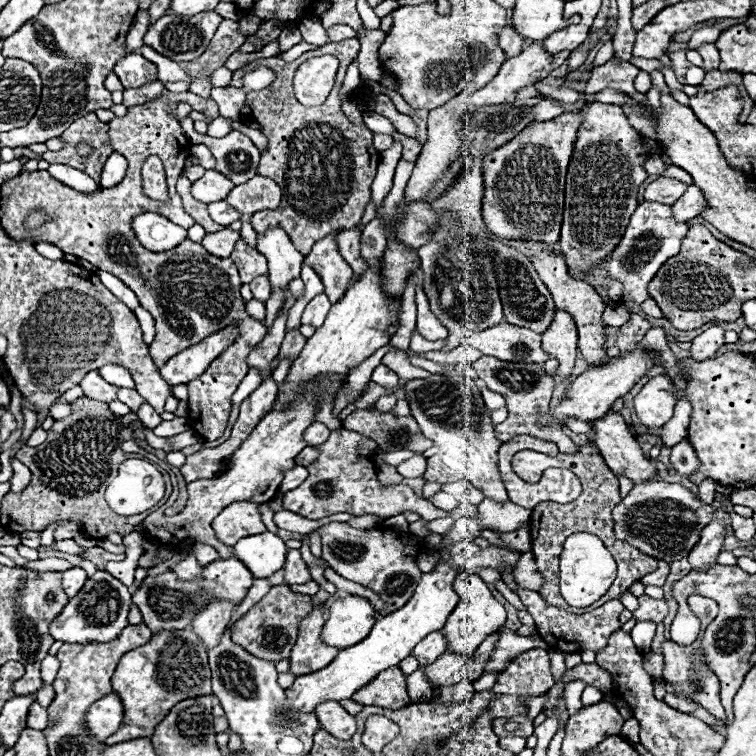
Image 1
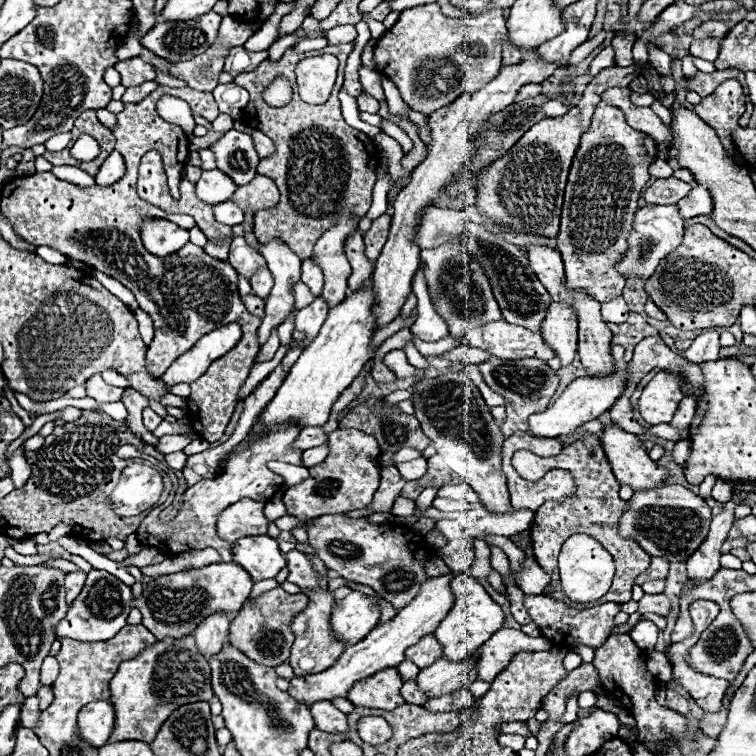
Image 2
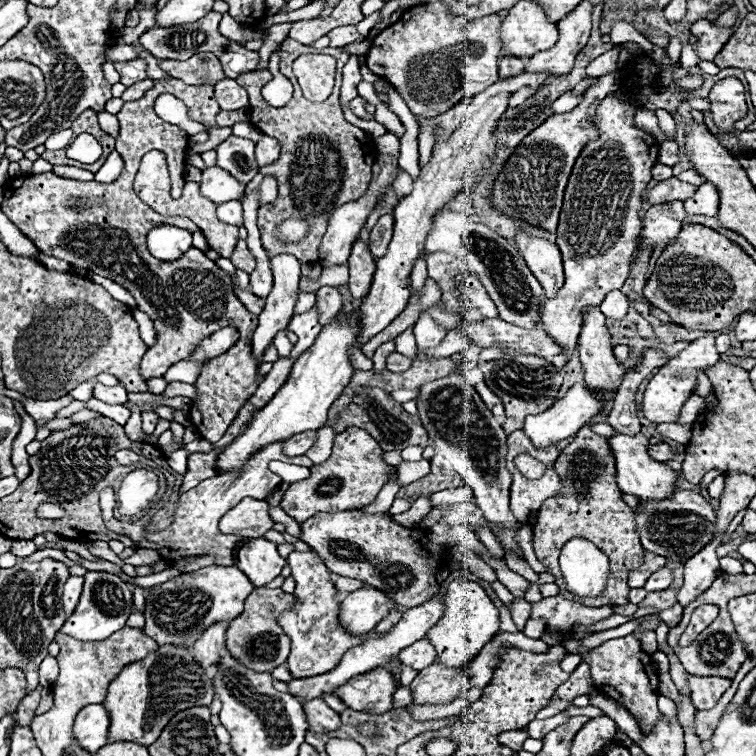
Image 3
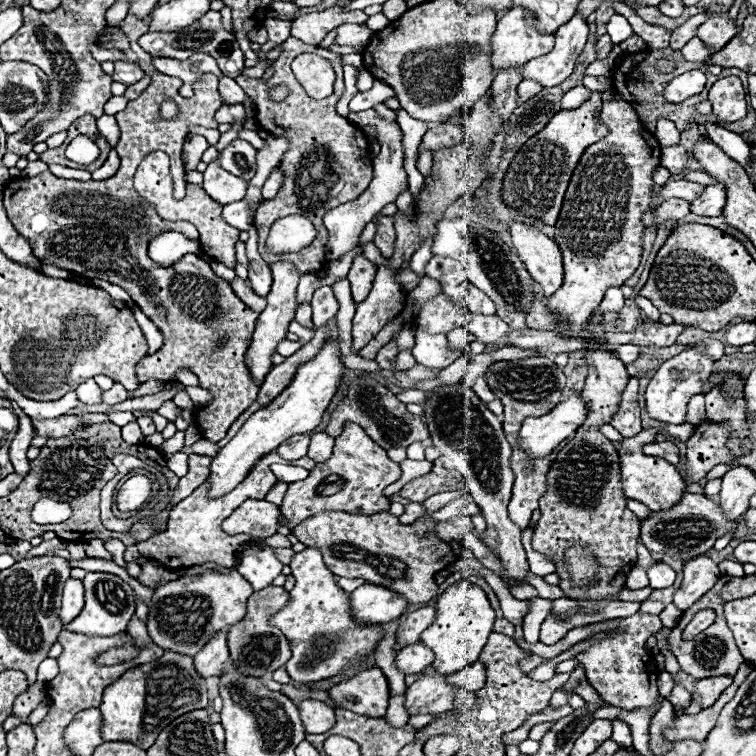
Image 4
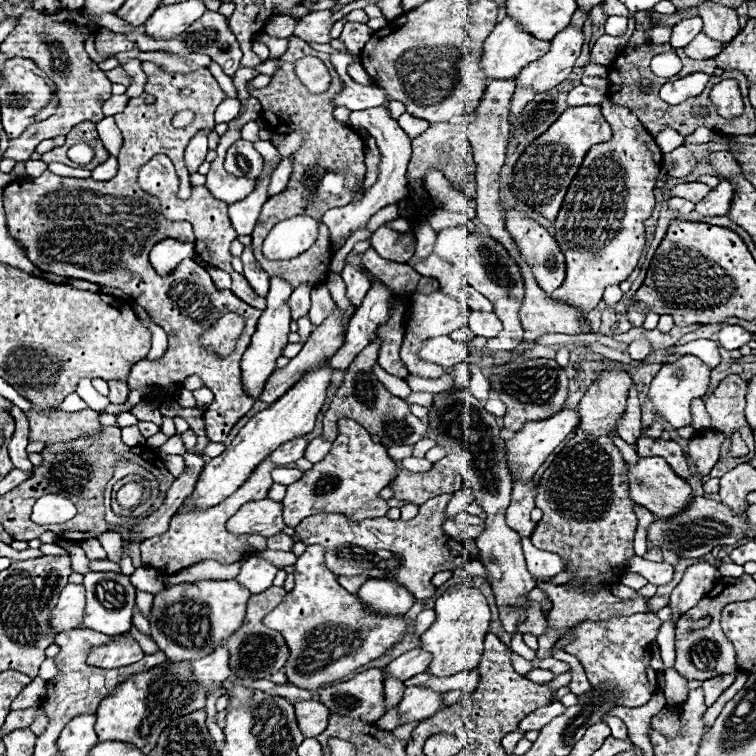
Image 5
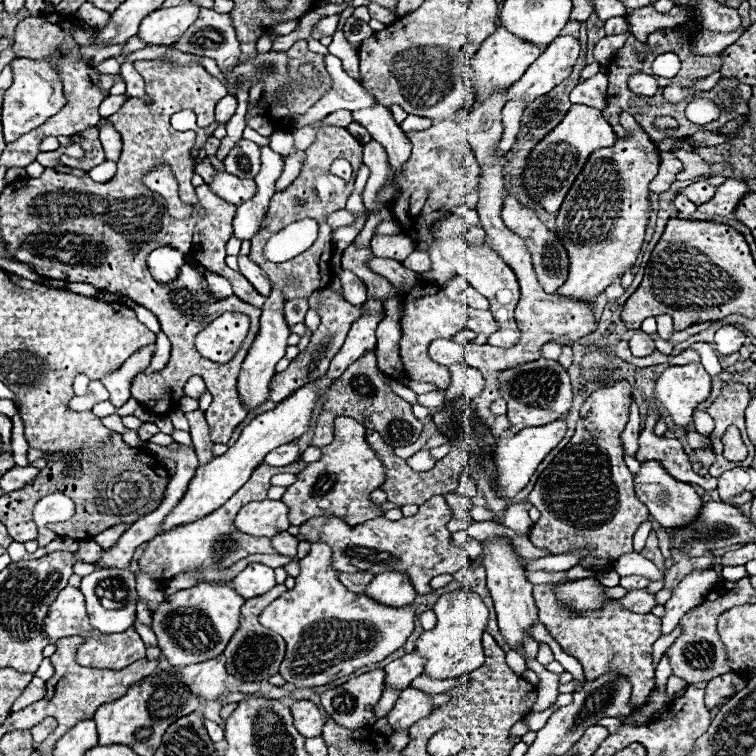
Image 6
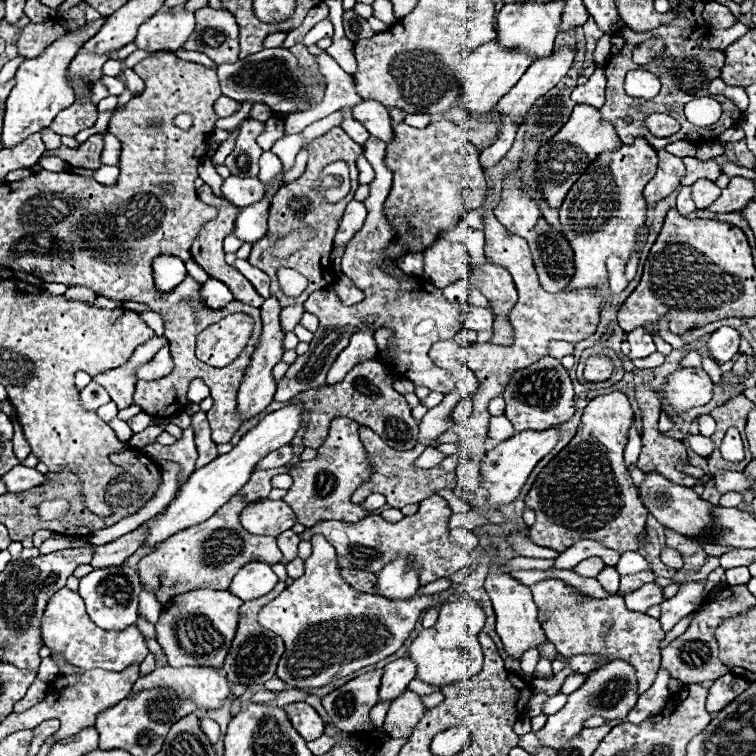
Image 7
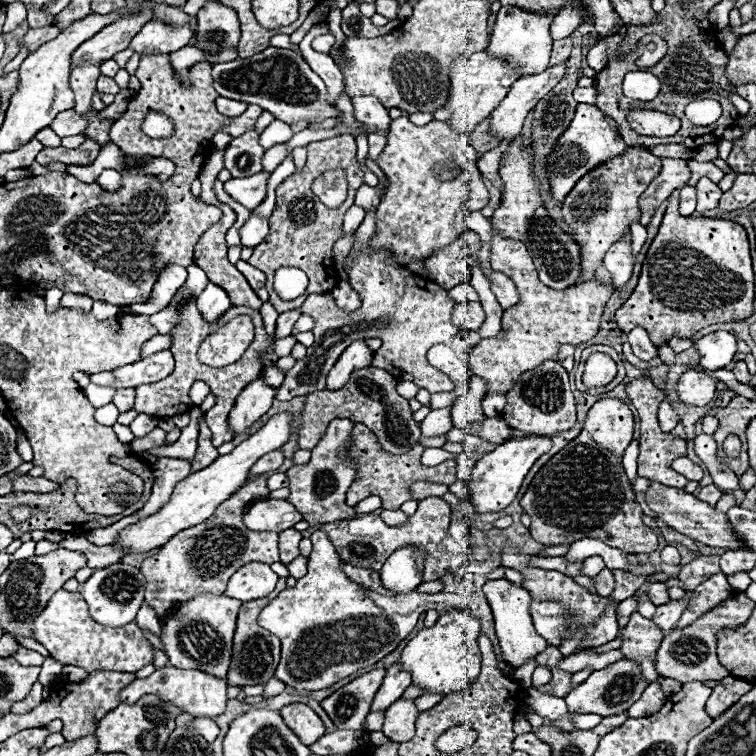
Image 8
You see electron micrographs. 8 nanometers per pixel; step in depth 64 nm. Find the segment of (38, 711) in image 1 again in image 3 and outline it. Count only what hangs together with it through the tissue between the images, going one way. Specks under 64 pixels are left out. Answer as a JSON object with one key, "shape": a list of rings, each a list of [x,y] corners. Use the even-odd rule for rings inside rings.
{"shape":[[[38,686],[36,690],[32,690],[30,694],[26,694],[26,696],[20,700],[20,704],[18,704],[16,712],[14,712],[16,724],[20,724],[20,726],[30,726],[30,722],[32,722],[32,718],[34,718],[34,712],[36,712],[36,708],[38,708],[38,702],[40,702],[40,690],[42,690],[42,686]]]}

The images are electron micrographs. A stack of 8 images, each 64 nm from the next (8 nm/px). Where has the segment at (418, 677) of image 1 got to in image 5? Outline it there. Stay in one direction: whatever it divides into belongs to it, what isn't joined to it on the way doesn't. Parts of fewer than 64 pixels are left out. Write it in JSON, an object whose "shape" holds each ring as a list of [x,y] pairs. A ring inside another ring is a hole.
{"shape":[[[392,708],[390,712],[386,712],[378,722],[376,722],[376,726],[378,728],[382,728],[382,730],[394,730],[394,728],[398,728],[400,724],[398,724],[398,714],[396,714],[396,708]]]}

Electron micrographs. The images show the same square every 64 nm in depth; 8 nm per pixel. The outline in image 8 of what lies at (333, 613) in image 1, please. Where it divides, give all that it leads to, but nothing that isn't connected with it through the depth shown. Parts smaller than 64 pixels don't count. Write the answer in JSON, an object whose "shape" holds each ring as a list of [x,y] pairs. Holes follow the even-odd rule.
{"shape":[[[402,546],[400,550],[394,550],[388,556],[388,560],[380,570],[380,576],[382,584],[388,590],[406,594],[416,590],[418,584],[422,584],[424,574],[422,570],[424,570],[424,550],[416,546]]]}

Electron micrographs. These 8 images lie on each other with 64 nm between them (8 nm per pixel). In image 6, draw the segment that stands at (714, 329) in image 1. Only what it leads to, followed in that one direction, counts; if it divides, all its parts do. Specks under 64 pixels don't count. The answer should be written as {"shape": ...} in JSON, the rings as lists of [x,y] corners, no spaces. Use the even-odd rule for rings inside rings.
{"shape":[[[700,364],[672,366],[656,382],[654,396],[674,424],[688,424],[698,404],[710,398],[710,376]]]}

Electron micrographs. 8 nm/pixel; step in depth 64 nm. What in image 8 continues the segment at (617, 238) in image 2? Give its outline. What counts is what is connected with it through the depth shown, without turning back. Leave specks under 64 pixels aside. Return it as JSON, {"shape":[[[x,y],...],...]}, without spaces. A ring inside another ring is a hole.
{"shape":[[[632,146],[626,150],[624,156],[612,158],[590,170],[564,198],[562,214],[566,222],[574,228],[574,240],[582,248],[582,276],[578,278],[578,282],[594,278],[598,262],[604,258],[608,248],[624,230],[628,230],[630,222],[638,222],[638,198],[648,188],[648,184],[660,174],[660,170],[662,158],[650,154],[640,146]]]}

